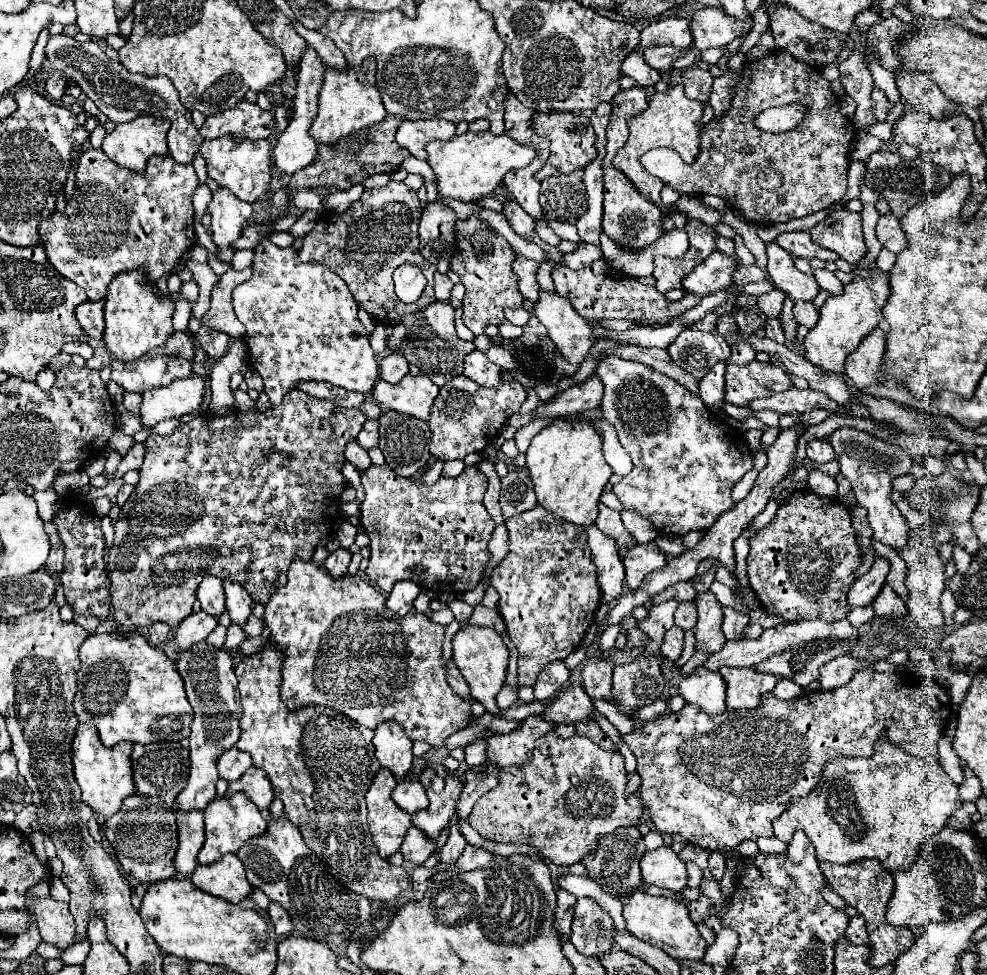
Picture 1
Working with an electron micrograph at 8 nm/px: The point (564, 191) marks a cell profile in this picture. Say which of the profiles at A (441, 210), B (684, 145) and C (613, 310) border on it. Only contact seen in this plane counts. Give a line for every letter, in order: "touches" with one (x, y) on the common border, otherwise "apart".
A: apart
B: apart
C: apart

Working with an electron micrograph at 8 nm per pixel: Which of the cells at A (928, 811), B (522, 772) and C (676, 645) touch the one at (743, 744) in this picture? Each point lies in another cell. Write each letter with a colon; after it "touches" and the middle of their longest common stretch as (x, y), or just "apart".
A: touches (850, 756)
B: touches (640, 800)
C: apart

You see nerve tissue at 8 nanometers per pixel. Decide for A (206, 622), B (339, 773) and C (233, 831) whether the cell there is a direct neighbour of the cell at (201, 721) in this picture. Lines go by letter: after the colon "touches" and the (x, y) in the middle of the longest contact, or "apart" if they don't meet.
A: touches (188, 647)
B: touches (240, 703)
C: touches (208, 804)

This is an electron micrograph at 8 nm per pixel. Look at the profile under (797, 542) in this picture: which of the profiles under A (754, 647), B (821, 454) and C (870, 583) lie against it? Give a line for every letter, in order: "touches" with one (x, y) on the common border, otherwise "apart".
A: touches (814, 619)
B: apart
C: touches (847, 595)

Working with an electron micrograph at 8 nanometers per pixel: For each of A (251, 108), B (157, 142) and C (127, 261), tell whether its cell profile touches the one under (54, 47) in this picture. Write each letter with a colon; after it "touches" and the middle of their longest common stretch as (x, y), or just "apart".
A: touches (200, 134)
B: touches (146, 114)
C: touches (179, 161)

